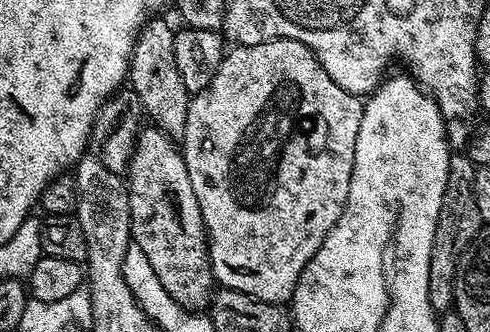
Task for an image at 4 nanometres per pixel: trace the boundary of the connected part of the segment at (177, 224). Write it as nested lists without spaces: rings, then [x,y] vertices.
[[[144,125],[135,141],[135,151],[131,153],[131,162],[125,171],[125,181],[131,209],[132,242],[141,246],[150,267],[157,272],[162,287],[173,296],[173,300],[187,310],[206,311],[211,305],[217,283],[211,271],[211,257],[207,251],[207,225],[203,223],[201,204],[197,204],[197,195],[193,193],[193,180],[189,180],[189,168],[185,168],[180,143],[170,138],[158,126]]]

